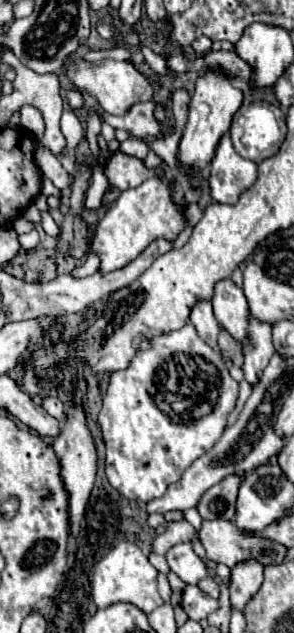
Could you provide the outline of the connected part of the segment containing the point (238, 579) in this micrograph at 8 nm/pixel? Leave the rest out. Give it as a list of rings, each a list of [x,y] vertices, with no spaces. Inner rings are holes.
[[[241,562],[231,570],[231,578],[231,608],[245,612],[263,582],[263,566],[259,562]]]

